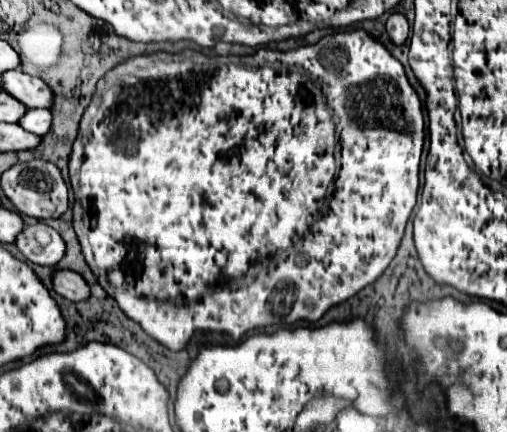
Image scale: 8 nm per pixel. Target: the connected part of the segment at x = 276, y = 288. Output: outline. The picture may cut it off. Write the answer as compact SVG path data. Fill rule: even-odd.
M364 29L332 33L314 45L296 47L286 53L260 49L252 57L210 57L200 51L188 51L180 61L150 61L144 59L144 55L138 55L118 63L96 83L92 101L82 115L68 163L70 185L74 191L73 228L84 259L102 289L120 305L126 317L138 323L160 345L170 351L184 351L198 331L228 333L238 341L254 329L274 325L290 327L298 321L314 323L328 309L348 301L386 271L396 257L406 223L416 205L422 147L424 115L420 97L410 85L402 63L392 57L382 41ZM336 115L346 115L344 121L350 131L348 149L340 147ZM224 311L236 315L238 323L224 323Z

